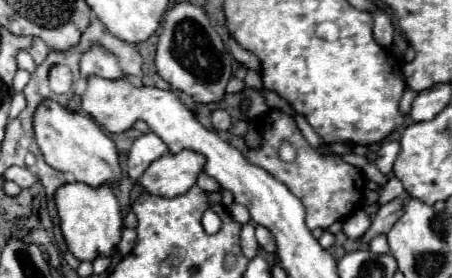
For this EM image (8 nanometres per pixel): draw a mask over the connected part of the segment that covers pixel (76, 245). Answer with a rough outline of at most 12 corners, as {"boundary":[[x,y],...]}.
{"boundary":[[61,184],[61,234],[77,260],[109,256],[123,218],[109,184]]}

